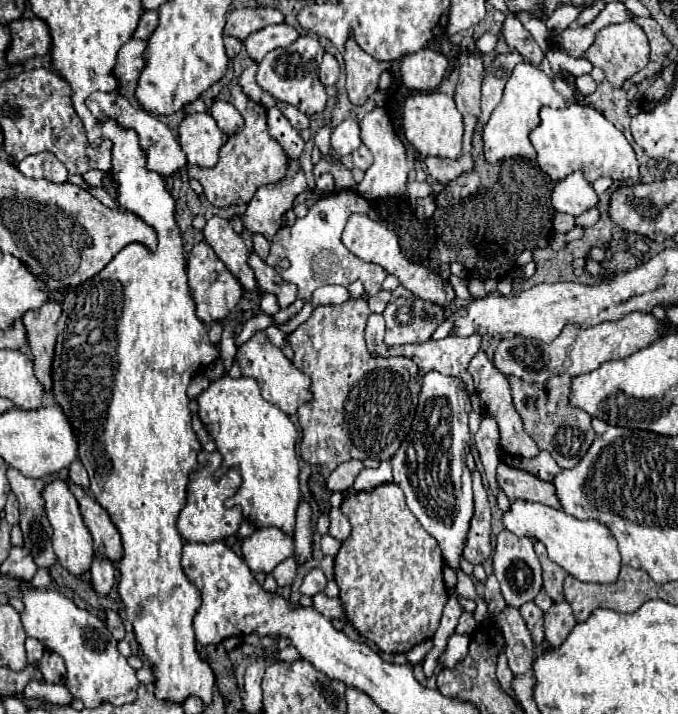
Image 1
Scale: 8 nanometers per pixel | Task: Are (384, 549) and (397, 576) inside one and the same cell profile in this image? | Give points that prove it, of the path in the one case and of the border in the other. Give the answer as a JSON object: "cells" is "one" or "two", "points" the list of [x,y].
{"cells":"one","points":[[387,564]]}

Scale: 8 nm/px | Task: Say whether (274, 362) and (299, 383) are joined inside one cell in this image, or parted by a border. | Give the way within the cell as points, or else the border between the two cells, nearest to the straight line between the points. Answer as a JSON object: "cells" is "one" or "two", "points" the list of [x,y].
{"cells":"one","points":[[289,379]]}

